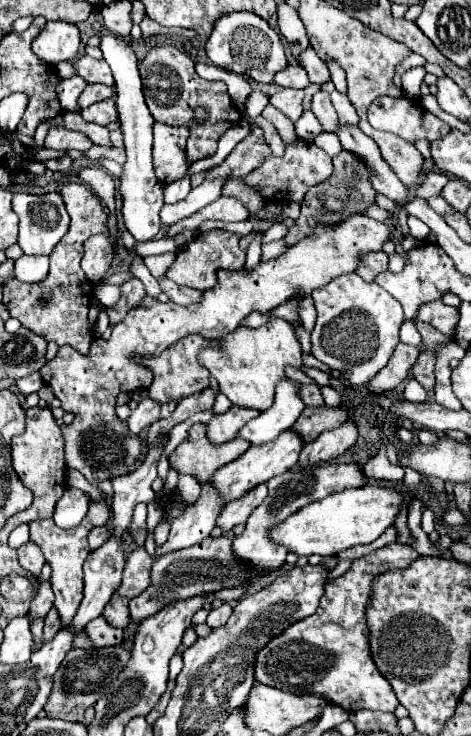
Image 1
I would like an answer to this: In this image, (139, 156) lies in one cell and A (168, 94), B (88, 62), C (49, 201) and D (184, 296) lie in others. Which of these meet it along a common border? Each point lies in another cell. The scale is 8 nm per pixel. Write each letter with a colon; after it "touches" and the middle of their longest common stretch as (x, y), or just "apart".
A: touches (142, 92)
B: touches (110, 70)
C: apart
D: apart

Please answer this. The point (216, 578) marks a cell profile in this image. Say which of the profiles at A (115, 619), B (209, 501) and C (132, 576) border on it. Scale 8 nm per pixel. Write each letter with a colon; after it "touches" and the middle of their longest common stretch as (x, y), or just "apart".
A: touches (129, 611)
B: touches (182, 548)
C: touches (147, 586)

